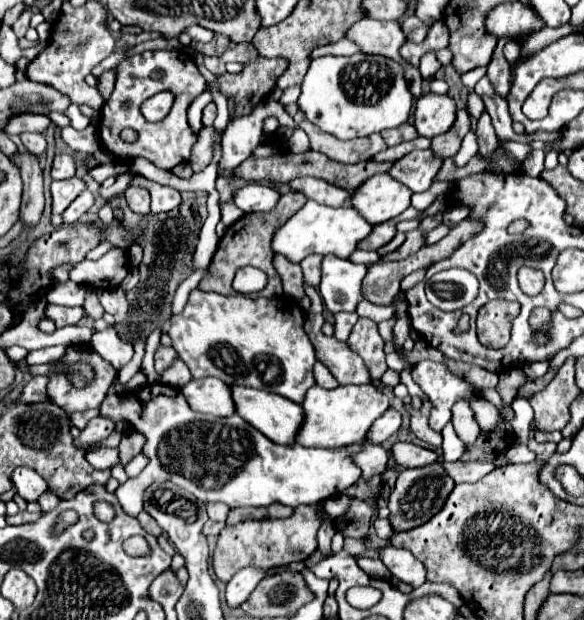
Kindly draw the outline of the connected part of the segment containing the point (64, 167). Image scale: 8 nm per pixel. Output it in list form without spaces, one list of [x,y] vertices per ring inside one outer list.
[[[58,154],[54,158],[54,166],[52,166],[52,178],[54,180],[66,180],[72,178],[76,174],[76,162],[72,156],[68,154]]]

